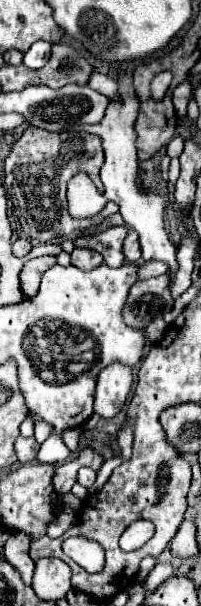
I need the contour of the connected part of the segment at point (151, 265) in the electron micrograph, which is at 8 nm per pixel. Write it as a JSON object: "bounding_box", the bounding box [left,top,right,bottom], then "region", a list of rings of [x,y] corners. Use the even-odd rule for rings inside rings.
{"bounding_box":[137,262,167,280],"region":[[[147,262],[147,264],[141,264],[139,266],[139,272],[137,272],[137,280],[147,280],[151,276],[167,274],[165,270],[167,270],[167,266],[163,266],[163,262]]]}

